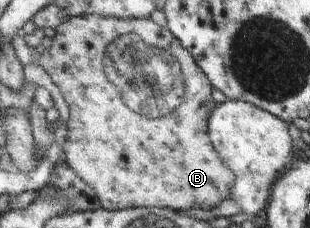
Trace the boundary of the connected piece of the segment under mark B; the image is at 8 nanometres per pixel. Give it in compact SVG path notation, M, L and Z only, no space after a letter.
M71 16L58 25L52 38L52 45L40 55L37 63L53 79L70 108L67 156L69 166L98 194L100 205L105 210L115 212L132 208L170 208L181 211L191 208L211 209L214 205L228 198L233 175L219 161L209 142L209 113L215 103L211 100L211 83L205 73L196 65L193 57L185 50L180 40L167 28L160 27L152 18L121 20L100 16Z

